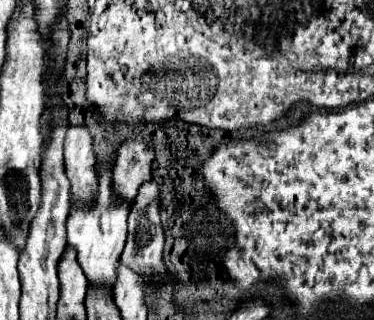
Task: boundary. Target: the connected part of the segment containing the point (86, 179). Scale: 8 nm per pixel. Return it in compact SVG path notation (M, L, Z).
M70 125L64 141L64 163L66 175L72 183L72 197L92 203L96 195L96 155L92 135L84 125Z

